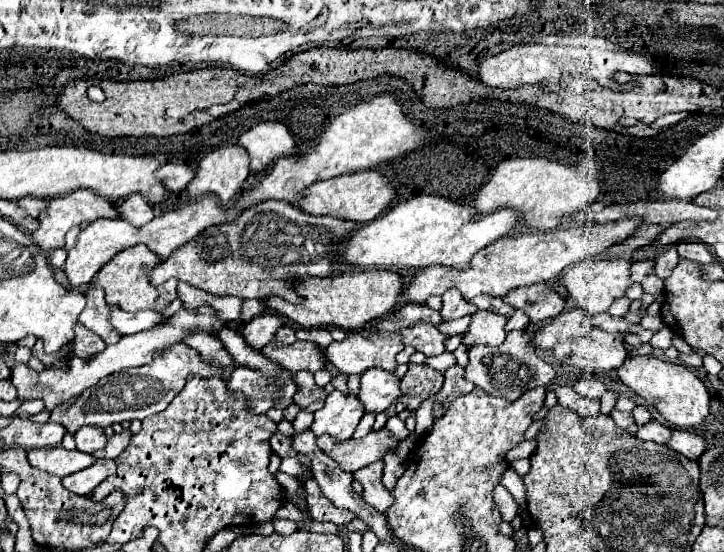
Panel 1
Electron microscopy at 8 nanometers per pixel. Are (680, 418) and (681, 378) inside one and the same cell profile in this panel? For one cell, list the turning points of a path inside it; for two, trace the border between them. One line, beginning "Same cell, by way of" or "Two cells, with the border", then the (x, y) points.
Same cell, by way of (672, 397)

